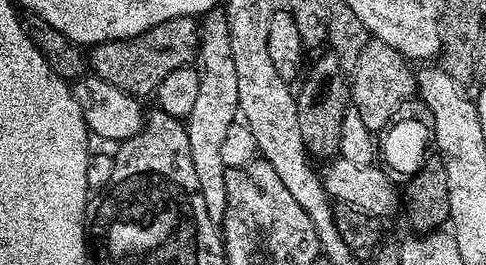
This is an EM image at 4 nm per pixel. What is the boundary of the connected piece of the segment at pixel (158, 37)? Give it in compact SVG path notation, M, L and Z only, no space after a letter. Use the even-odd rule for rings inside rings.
M194 17L169 19L136 37L106 41L89 49L89 69L94 76L113 83L121 91L140 99L150 98L165 75L196 60L199 51L199 26Z

